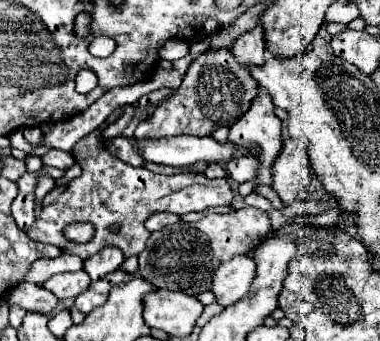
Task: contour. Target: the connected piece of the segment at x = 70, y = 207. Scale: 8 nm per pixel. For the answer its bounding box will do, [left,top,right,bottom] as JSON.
[26,129,232,259]

